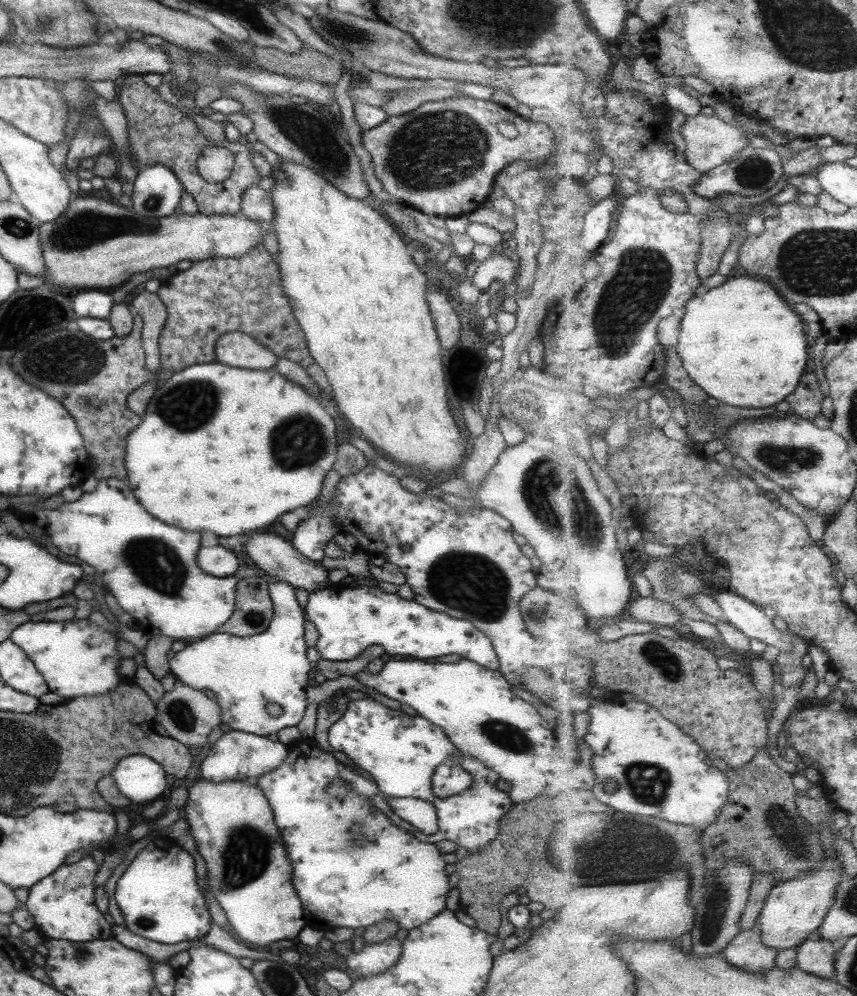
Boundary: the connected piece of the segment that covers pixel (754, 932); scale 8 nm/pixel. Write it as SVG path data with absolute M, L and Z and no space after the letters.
M760 923L749 930L741 930L726 946L724 958L737 968L749 972L767 972L776 967L779 950L765 946Z

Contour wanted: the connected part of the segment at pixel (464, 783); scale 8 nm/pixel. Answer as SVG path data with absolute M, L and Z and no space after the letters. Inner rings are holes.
M454 756L435 768L431 777L431 792L439 798L447 798L469 788L471 783L470 774L461 769L457 756Z

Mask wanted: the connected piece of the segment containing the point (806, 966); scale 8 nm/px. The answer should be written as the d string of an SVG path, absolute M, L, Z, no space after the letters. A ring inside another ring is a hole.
M816 935L801 943L798 947L797 967L828 979L836 974L835 944Z

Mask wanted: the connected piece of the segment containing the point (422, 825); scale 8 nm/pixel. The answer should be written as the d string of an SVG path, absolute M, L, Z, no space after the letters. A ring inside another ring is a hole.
M397 798L393 802L392 810L404 821L413 825L419 832L432 835L437 832L437 817L433 806L417 798Z

